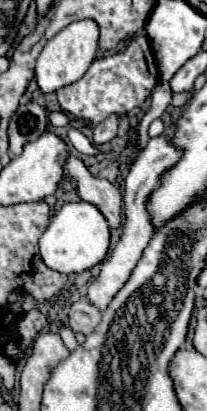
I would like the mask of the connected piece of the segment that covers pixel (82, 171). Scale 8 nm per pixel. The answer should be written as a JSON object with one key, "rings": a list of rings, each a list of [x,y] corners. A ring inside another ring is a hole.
{"rings":[[[69,157],[65,165],[67,173],[77,181],[77,193],[83,201],[93,203],[105,215],[111,229],[117,229],[123,219],[123,197],[117,185],[93,177],[87,167],[77,159]]]}

